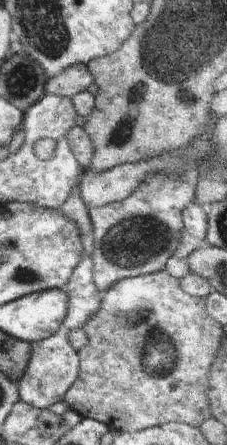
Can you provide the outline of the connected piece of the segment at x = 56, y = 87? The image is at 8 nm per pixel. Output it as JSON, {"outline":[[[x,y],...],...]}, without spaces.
{"outline":[[[74,63],[55,77],[47,77],[45,92],[72,98],[75,94],[88,91],[94,82],[94,75],[85,63]]]}

